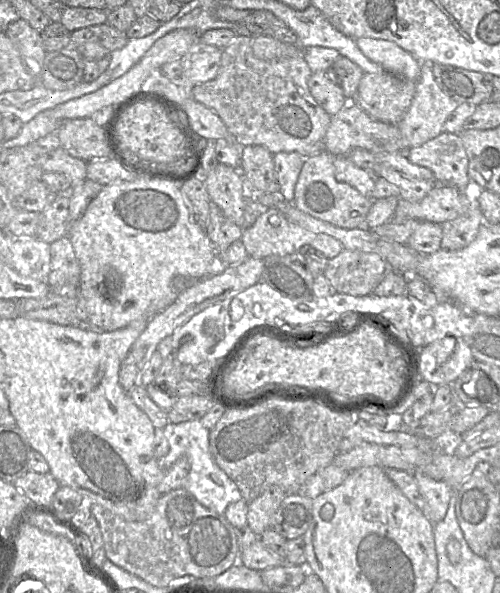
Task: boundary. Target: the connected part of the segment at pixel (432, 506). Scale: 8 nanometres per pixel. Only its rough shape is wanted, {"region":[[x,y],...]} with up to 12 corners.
{"region":[[412,472],[425,502],[421,512],[436,524],[447,513],[453,487]]}

